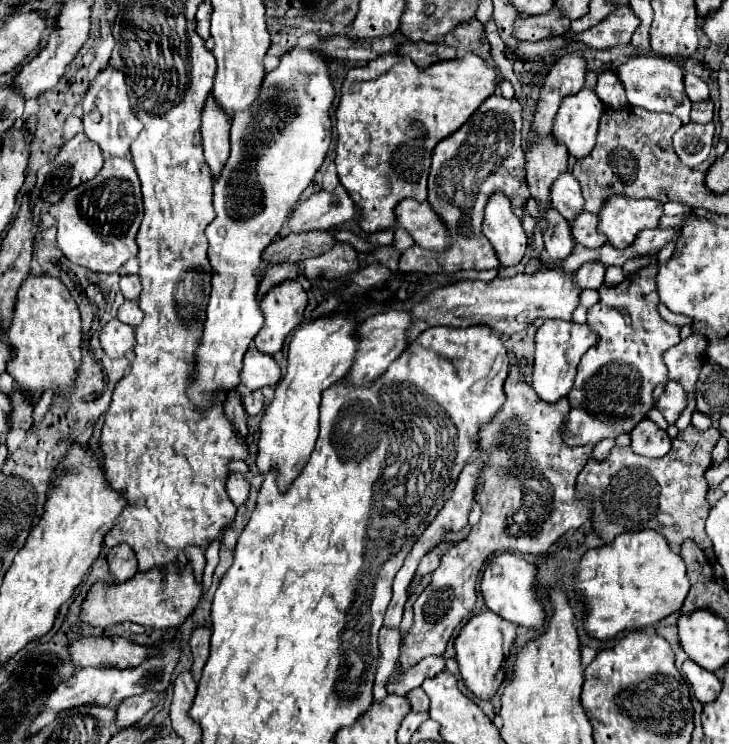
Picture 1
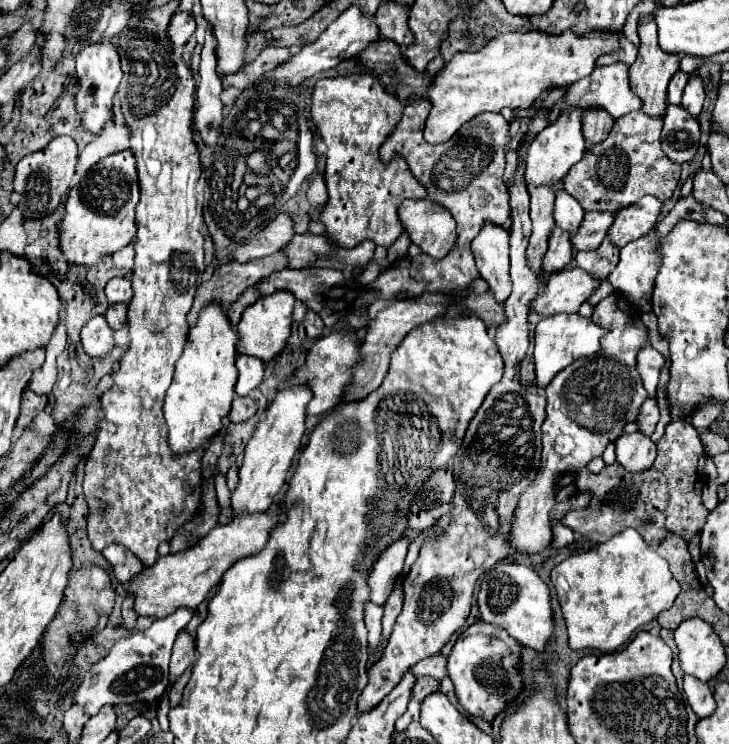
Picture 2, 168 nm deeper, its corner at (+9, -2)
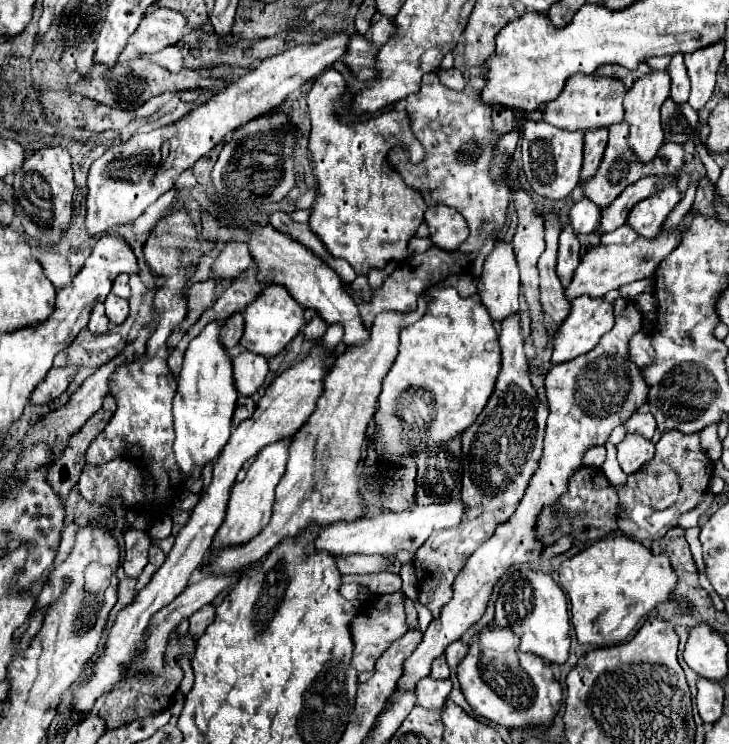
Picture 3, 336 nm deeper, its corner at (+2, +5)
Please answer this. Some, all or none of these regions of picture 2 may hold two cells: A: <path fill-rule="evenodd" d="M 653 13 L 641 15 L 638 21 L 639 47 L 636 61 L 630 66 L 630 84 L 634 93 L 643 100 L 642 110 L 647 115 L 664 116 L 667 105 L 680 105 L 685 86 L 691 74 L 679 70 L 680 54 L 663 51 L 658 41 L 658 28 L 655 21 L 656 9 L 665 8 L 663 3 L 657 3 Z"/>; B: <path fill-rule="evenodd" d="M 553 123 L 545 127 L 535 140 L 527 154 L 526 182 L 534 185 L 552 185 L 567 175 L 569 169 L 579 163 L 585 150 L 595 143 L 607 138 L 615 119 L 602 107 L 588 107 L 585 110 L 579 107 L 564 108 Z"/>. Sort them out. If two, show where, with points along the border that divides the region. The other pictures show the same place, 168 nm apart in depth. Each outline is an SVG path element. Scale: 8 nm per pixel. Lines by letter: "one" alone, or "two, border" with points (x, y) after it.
A: two, border (678, 69), (672, 75), (667, 85), (666, 101), (668, 103)
B: two, border (582, 110), (582, 134), (587, 148)

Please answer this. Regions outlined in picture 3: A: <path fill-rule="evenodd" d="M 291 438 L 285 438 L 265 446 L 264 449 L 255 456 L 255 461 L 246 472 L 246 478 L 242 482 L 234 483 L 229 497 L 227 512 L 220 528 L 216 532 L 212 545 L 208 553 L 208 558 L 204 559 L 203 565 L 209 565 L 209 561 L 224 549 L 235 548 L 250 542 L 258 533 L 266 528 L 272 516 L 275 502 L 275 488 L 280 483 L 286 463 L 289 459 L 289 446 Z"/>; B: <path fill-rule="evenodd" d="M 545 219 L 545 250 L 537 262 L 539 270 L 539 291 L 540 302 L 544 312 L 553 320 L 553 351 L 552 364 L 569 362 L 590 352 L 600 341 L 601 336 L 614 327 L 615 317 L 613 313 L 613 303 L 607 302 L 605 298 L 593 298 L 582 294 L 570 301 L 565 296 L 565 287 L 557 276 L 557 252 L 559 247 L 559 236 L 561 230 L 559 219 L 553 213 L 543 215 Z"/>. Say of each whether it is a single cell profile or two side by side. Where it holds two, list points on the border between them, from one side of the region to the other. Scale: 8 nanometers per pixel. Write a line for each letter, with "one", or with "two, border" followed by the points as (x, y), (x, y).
A: one
B: two, border (571, 301), (568, 315), (555, 328)

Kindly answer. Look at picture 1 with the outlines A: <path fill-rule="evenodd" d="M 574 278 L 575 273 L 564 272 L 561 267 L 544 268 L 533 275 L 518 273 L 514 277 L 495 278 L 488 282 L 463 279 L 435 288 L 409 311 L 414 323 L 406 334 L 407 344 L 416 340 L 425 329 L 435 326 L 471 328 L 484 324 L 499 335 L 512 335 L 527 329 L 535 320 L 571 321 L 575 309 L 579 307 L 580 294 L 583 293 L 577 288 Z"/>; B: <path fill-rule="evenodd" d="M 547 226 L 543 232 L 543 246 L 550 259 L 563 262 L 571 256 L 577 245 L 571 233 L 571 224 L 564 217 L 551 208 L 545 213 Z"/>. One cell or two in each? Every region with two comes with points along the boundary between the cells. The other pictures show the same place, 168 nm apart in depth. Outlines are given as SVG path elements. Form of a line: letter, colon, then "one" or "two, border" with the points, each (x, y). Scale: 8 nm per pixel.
A: one
B: one

